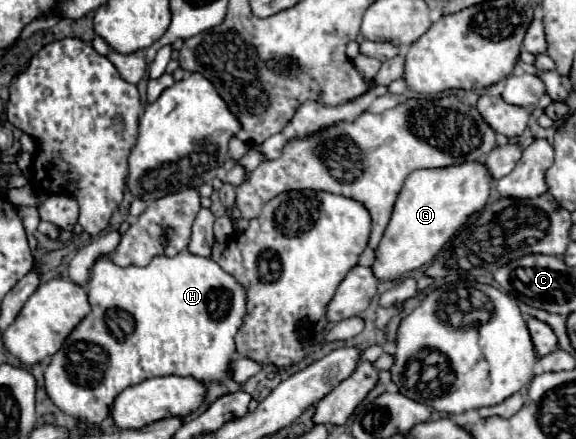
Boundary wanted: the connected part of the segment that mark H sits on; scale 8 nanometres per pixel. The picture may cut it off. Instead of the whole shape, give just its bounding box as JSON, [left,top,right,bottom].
[45,251,246,423]

